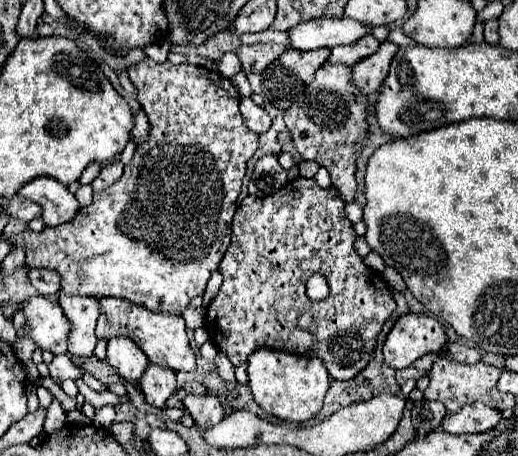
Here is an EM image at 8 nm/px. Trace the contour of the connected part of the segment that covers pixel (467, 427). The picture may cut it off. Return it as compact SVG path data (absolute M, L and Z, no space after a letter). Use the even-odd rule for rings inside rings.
M482 403L464 405L458 413L446 415L442 429L448 433L484 433L498 425L502 419L498 409L490 409Z

